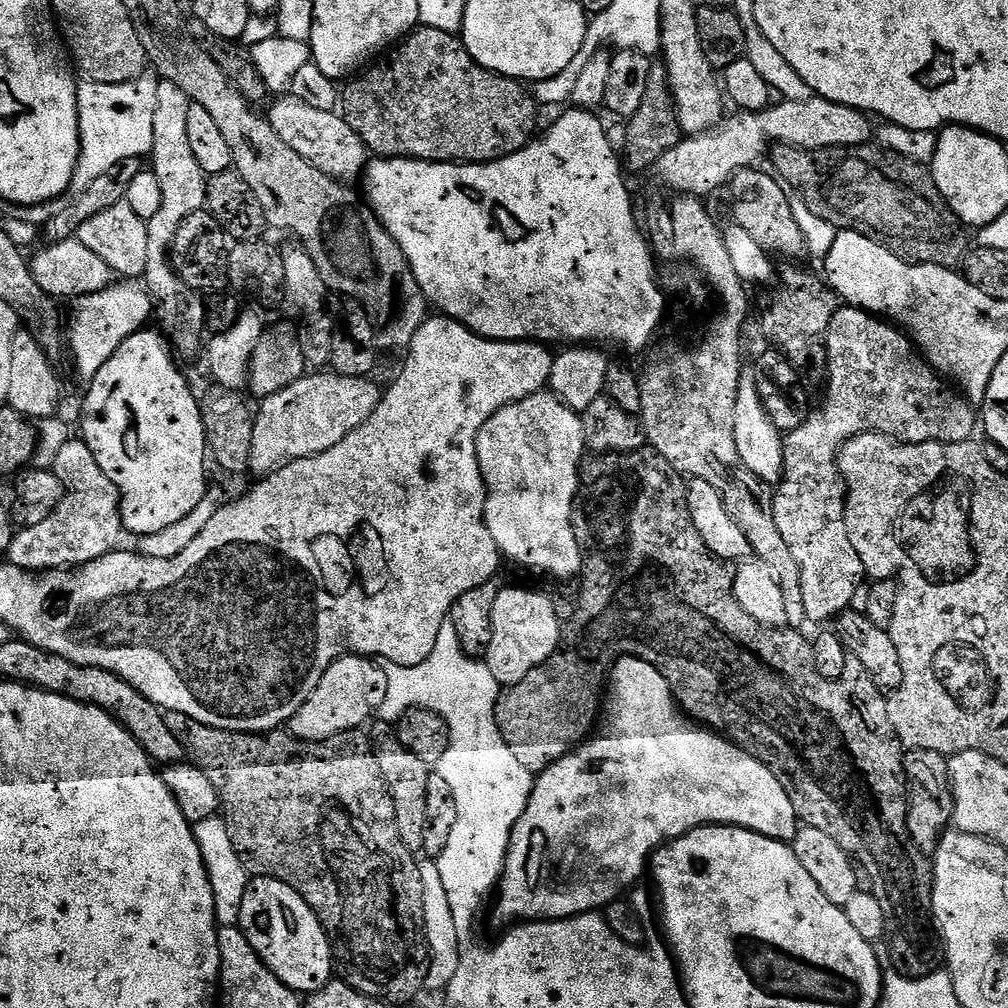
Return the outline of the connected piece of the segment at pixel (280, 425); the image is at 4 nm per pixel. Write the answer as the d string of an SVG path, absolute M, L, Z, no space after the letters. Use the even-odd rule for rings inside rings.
M316 370L298 382L263 397L254 412L249 469L256 474L275 472L284 464L338 446L346 434L358 430L380 405L382 388L367 376L340 376L334 370Z

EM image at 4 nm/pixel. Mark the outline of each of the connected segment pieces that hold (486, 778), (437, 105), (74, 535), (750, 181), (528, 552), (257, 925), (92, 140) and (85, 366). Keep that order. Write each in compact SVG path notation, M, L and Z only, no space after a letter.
M450 622L445 624L444 631L438 634L438 642L434 642L434 650L430 658L426 658L426 662L418 666L398 666L394 662L384 660L382 667L388 685L386 698L378 710L381 721L395 722L406 710L425 708L441 716L448 727L448 755L439 765L438 774L446 778L446 783L450 785L458 818L454 822L450 842L446 842L446 850L442 850L442 854L435 857L435 861L442 876L443 889L451 893L455 888L460 888L458 912L462 917L462 928L465 933L472 932L476 928L476 919L479 918L484 903L487 900L489 903L504 874L510 834L518 818L522 818L526 802L530 802L534 774L526 770L526 766L518 763L518 758L514 758L510 746L506 746L496 725L496 700L500 697L502 686L494 678L494 674L490 674L483 659L473 658L464 653L458 642L458 634L454 634L454 626Z
M423 26L417 27L380 59L377 59L371 65L373 68L369 72L361 71L355 78L349 79L343 85L345 88L342 88L342 115L344 121L348 123L350 130L354 130L354 134L358 134L358 138L362 138L364 147L368 149L369 153L380 158L395 158L397 160L429 160L431 164L488 164L491 160L501 160L504 156L522 150L533 139L534 133L532 131L536 128L536 108L538 109L538 101L535 95L529 89L527 92L524 89L527 87L521 81L483 68L466 50L463 39L457 33L434 30Z
M71 438L62 446L57 460L51 467L51 471L62 482L66 495L62 502L46 518L46 522L38 522L38 526L29 528L21 527L12 537L12 545L8 547L6 556L11 563L18 565L30 572L46 572L50 568L74 568L79 565L102 558L107 552L113 551L117 547L116 539L122 536L122 525L120 523L120 495L106 478L102 466L94 458L88 443L83 438Z
M753 166L739 169L733 174L730 181L731 219L738 226L742 226L742 230L746 230L746 234L750 234L750 238L754 238L754 242L758 242L764 252L773 257L804 256L806 249L802 230L794 220L794 211L791 210L790 196L785 185L771 171L759 172L760 170Z
M551 390L535 392L522 402L507 404L476 439L476 453L482 470L486 499L484 521L505 557L516 564L549 572L552 576L580 576L580 551L572 529L572 509L580 488L580 465L586 456L581 413L570 410Z
M265 876L249 879L246 898L242 898L238 927L250 942L250 946L254 946L260 961L292 992L311 994L322 990L322 986L334 979L332 947L327 934L324 933L324 927L318 922L314 910L310 910L310 906L306 906L302 897L293 888L286 886L286 882L278 882Z
M145 74L137 80L121 84L93 84L84 82L76 90L77 122L79 124L79 156L73 189L90 186L94 178L106 174L118 162L140 160L151 153L154 146L154 106L156 105L155 75Z
M113 282L108 288L79 297L73 304L76 305L72 308L72 321L66 324L66 340L76 359L76 372L84 382L91 382L121 342L141 331L154 316L152 297L136 282Z

